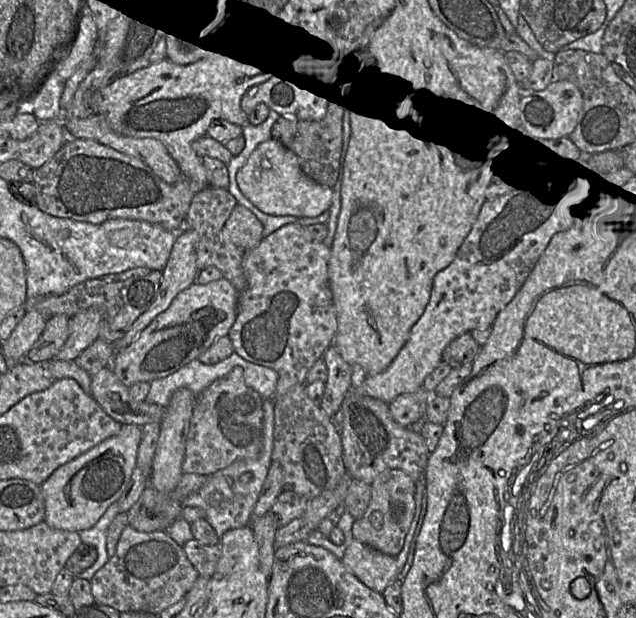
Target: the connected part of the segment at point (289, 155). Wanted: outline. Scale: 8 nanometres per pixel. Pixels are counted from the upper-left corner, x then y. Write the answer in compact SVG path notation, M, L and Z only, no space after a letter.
M276 139L260 143L236 174L242 194L261 211L271 215L315 217L329 210L332 187L320 185L307 177L297 155Z

